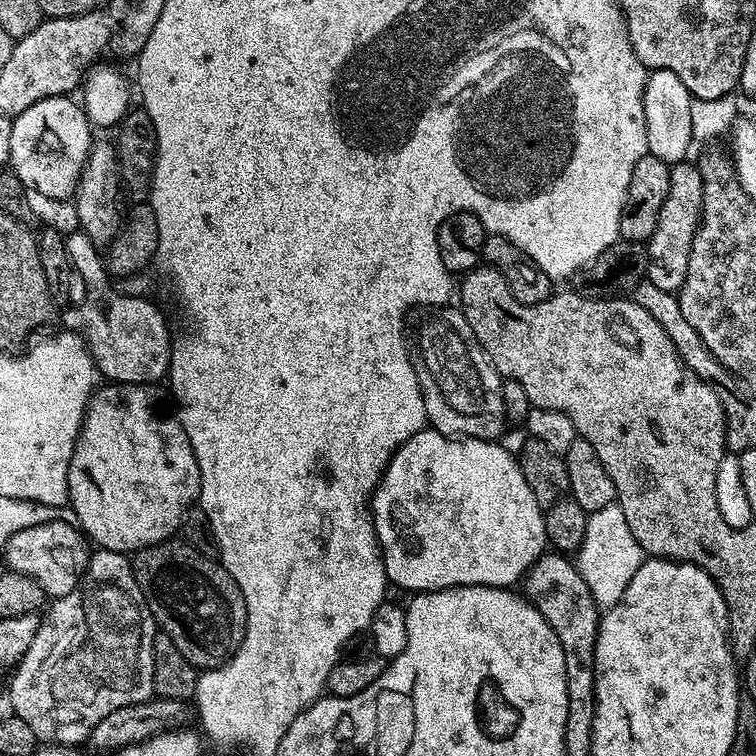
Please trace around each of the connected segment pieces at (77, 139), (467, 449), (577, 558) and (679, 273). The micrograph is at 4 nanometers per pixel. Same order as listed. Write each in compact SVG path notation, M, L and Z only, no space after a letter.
M55 96L34 102L12 121L10 134L10 168L25 189L49 198L68 200L75 193L84 164L94 143L93 129L83 107L68 96Z
M426 426L422 431L415 432L409 440L392 456L384 477L381 478L376 491L372 493L370 501L370 515L376 527L376 540L380 543L380 555L384 557L384 569L388 575L389 585L405 588L408 594L417 592L437 592L443 588L455 590L462 586L477 584L487 588L512 588L516 583L523 581L527 571L545 555L547 538L544 525L545 509L541 507L534 490L526 482L526 478L520 469L520 461L512 456L496 440L478 440L475 438L453 438L444 436L431 426Z
M617 503L606 506L606 510L598 510L588 517L585 537L574 552L574 563L582 574L582 582L590 586L590 594L597 608L612 608L626 594L626 586L630 586L630 578L638 574L644 564L646 553L642 546L630 534L630 526L626 522L626 514L622 514Z
M688 163L671 165L670 190L666 190L666 202L662 202L658 226L654 226L654 234L646 242L651 264L646 277L647 283L656 284L673 294L679 293L680 287L684 284L690 262L690 246L694 242L694 234L700 226L702 214L704 175L695 163Z

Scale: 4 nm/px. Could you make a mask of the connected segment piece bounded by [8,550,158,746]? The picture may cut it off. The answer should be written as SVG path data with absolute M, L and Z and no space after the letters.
M96 550L88 557L88 569L80 584L70 594L53 599L43 613L40 628L44 632L84 632L84 638L94 638L96 632L96 650L106 656L106 680L102 680L102 672L98 674L98 694L90 700L84 692L76 688L64 688L62 684L42 684L40 680L40 638L34 638L11 673L12 685L8 688L8 696L12 699L11 711L22 722L27 722L30 730L34 730L37 741L53 744L83 745L91 737L92 731L106 714L113 713L118 707L130 706L151 700L152 691L152 643L157 634L156 620L150 614L150 606L146 606L146 598L142 598L142 590L132 573L131 559L122 552L106 552Z

